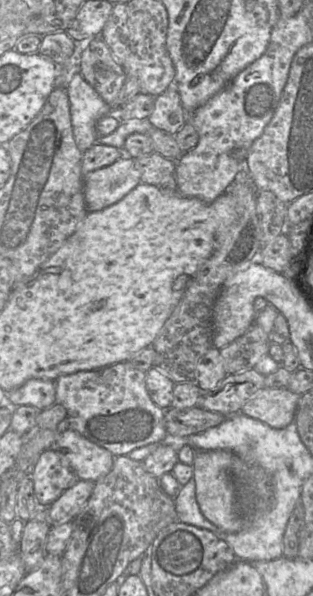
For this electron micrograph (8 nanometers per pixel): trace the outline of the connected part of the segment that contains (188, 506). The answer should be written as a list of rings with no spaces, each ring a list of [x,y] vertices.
[[[192,478],[174,498],[177,518],[180,522],[209,530],[210,532],[226,533],[207,520],[200,511],[196,500],[196,486]]]

